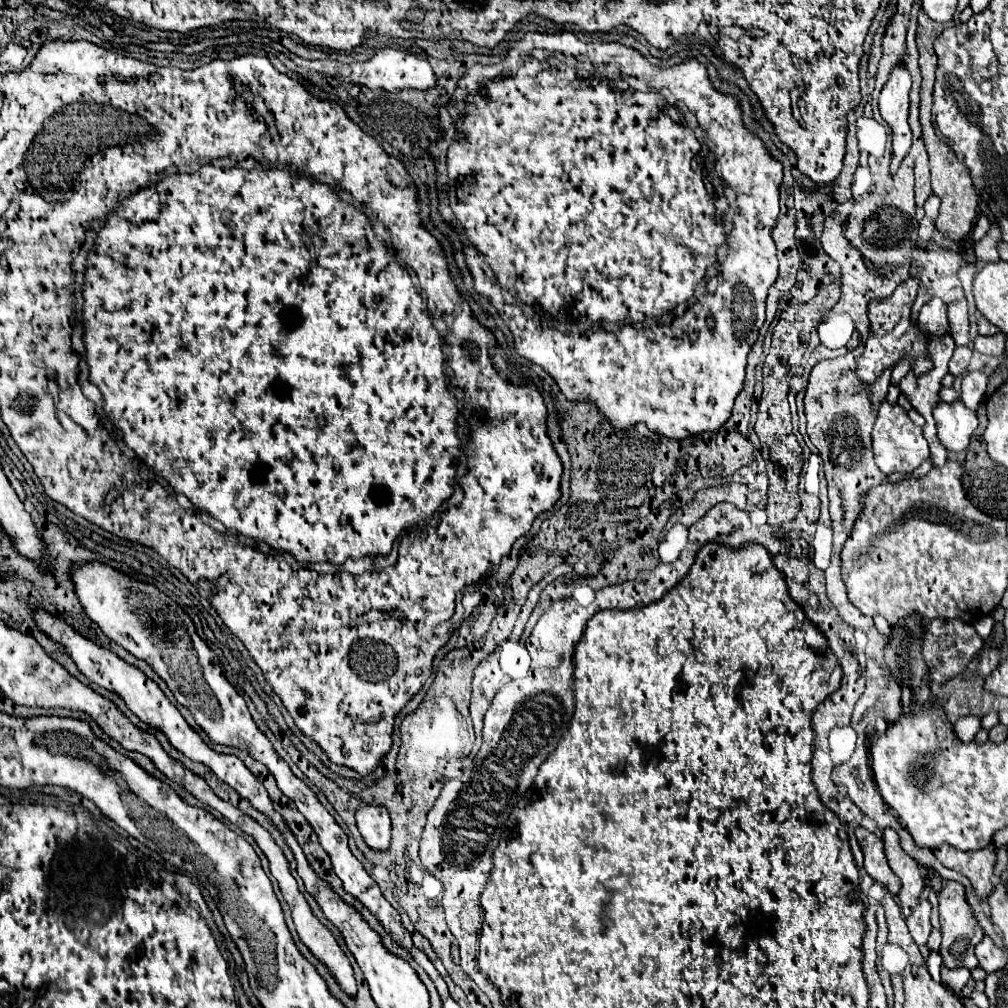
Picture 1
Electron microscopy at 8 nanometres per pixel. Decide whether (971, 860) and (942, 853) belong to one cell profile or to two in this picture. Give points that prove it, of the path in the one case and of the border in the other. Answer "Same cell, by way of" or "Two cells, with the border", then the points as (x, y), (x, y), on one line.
Same cell, by way of (971, 866)

